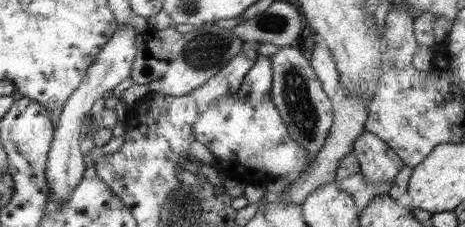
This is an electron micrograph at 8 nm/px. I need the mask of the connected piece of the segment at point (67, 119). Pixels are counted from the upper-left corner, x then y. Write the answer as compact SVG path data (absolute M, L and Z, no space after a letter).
M130 24L118 26L114 35L105 43L92 65L87 69L82 83L62 106L63 111L54 129L45 169L49 192L52 192L54 198L60 203L67 202L67 197L74 191L76 185L80 184L84 176L86 163L84 163L83 153L80 151L80 135L85 132L84 119L94 107L96 99L105 97L107 91L113 90L116 85L120 85L122 81L126 81L130 77L132 64L137 52L136 38L138 35L139 33L135 30L135 27Z

